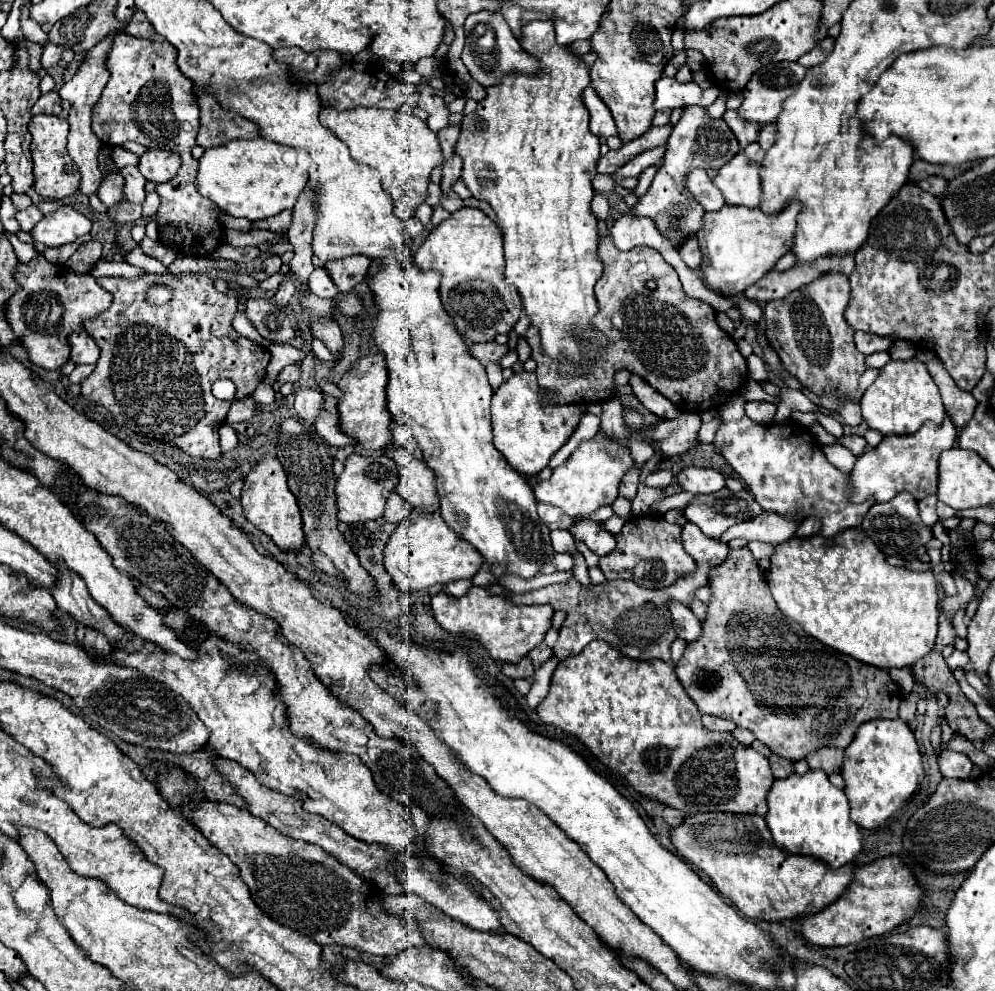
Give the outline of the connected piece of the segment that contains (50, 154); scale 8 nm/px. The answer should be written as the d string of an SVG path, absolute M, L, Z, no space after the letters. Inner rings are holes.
M34 115L28 123L28 131L32 133L30 151L34 161L36 193L46 199L70 197L74 191L78 191L78 169L74 169L74 163L70 163L70 157L66 151L66 135L68 135L66 119L50 117L50 115Z

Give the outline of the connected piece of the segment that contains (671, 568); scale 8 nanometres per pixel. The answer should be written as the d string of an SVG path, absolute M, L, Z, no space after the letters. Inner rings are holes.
M662 515L630 517L616 535L616 549L600 557L600 569L604 571L606 579L630 579L648 589L668 587L678 577L696 571L696 561L684 551L680 533L682 527L668 523Z

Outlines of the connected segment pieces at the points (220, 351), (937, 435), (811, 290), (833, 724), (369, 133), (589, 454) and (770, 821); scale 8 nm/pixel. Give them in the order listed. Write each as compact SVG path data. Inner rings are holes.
M166 273L166 275L144 275L140 279L98 277L98 283L114 295L114 301L108 311L84 323L84 329L100 347L100 359L96 363L94 373L82 381L80 385L82 395L110 409L118 425L138 435L176 445L178 449L182 449L192 457L220 459L222 451L218 443L218 429L224 425L226 413L232 403L216 399L210 391L212 383L218 377L228 377L236 383L236 399L244 399L262 383L266 365L270 361L270 353L264 347L252 343L250 339L234 331L232 319L238 311L238 299L232 293L216 291L214 281L208 275L174 277ZM152 285L170 287L172 299L164 305L148 303L146 291ZM128 403L138 403L138 409L130 409Z
M950 417L944 419L942 425L924 423L914 435L888 435L880 441L878 447L868 449L864 455L858 457L852 473L848 475L848 495L852 503L864 503L874 499L876 503L886 503L902 491L914 495L916 501L934 495L938 485L936 463L938 455L944 449L954 447L956 443L956 427Z
M824 275L810 283L810 287L800 287L798 291L786 295L784 299L768 301L764 307L764 319L766 319L766 339L770 347L780 355L784 367L798 377L798 381L810 389L818 397L838 399L840 405L836 413L842 417L842 421L850 427L856 427L862 423L860 415L860 401L856 399L858 381L866 371L866 355L862 355L854 345L854 329L848 325L844 311L850 301L850 285L846 275Z
M748 547L730 551L728 559L710 573L708 585L712 599L708 617L702 621L702 639L688 643L682 659L674 665L682 687L702 713L724 717L738 727L750 729L772 753L788 761L800 761L822 747L846 749L854 741L858 727L870 719L898 719L902 691L890 675L822 645L806 635L800 625L790 623L776 607L758 561Z
M322 105L320 123L348 145L350 155L356 163L368 165L382 175L382 187L392 197L394 213L400 219L402 213L414 215L418 205L426 201L430 171L440 165L444 157L436 133L430 131L424 121L402 111L380 111L368 107L336 111L330 105Z
M602 431L596 433L594 439L584 441L578 445L578 449L554 469L552 477L548 481L540 481L534 489L536 501L556 505L572 519L582 519L592 515L598 507L614 503L618 497L618 485L622 475L630 469L632 457L628 447L618 447L618 443L610 443L608 439L602 439Z
M808 771L804 775L792 773L788 779L776 779L766 799L768 799L768 813L764 819L768 829L772 831L778 849L792 855L810 855L814 859L824 861L832 869L852 863L856 855L862 851L862 829L858 827L858 823L850 819L848 799L842 789L834 787L828 781L828 775L824 771Z

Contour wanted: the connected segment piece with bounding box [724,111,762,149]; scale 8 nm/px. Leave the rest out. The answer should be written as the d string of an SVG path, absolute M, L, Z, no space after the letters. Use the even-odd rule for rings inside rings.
M726 111L724 113L724 121L730 125L732 133L738 137L738 143L740 143L742 149L746 149L750 143L758 141L758 133L762 129L758 123L738 119L738 115L734 115L734 111Z

